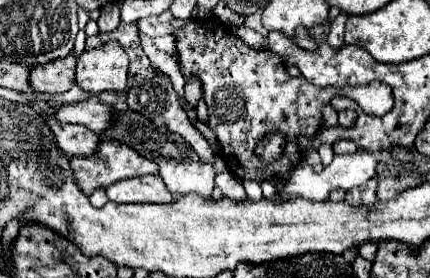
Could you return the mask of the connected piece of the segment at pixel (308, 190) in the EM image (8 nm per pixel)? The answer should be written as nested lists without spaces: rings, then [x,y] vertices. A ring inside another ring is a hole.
[[[357,151],[351,155],[335,155],[329,167],[325,167],[321,173],[315,173],[311,165],[297,165],[289,177],[283,183],[283,191],[277,193],[277,201],[289,201],[289,199],[309,199],[313,203],[323,203],[329,199],[329,193],[333,189],[351,189],[357,185],[363,185],[367,179],[375,175],[375,165],[373,165],[373,155],[367,151]]]

